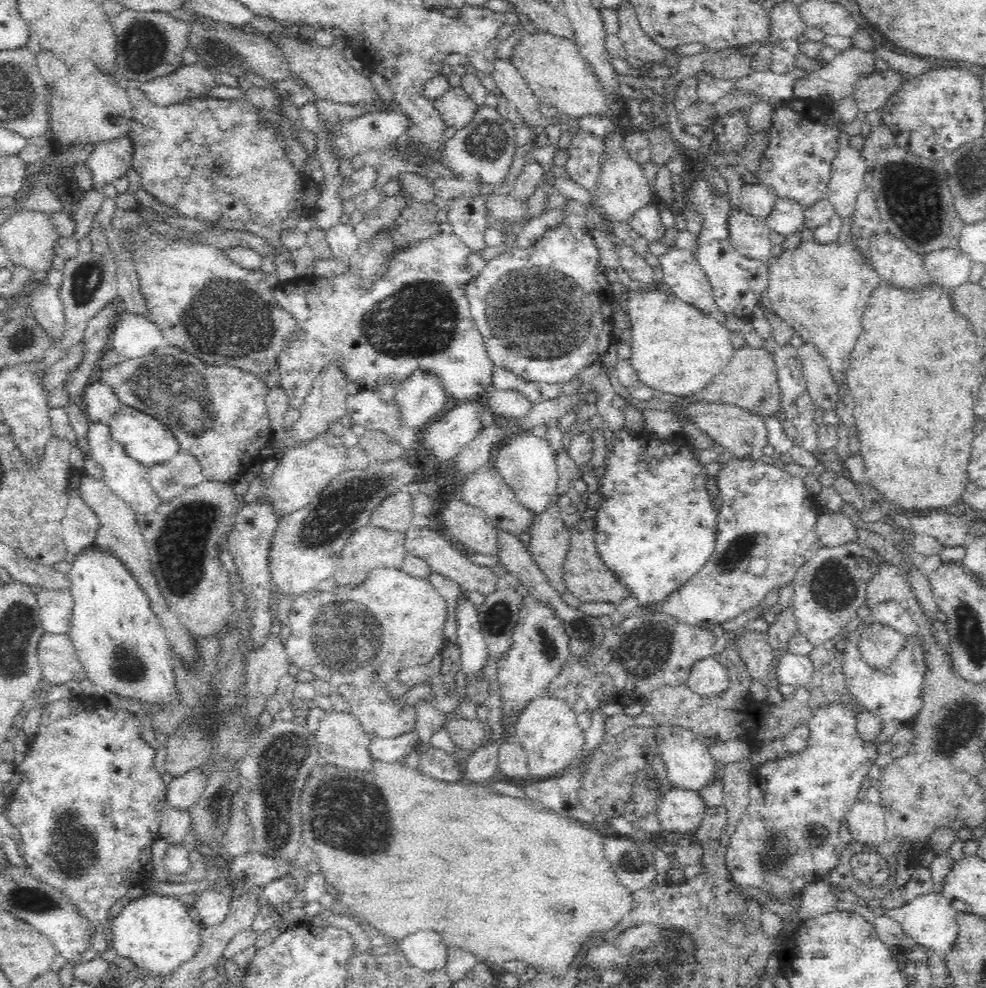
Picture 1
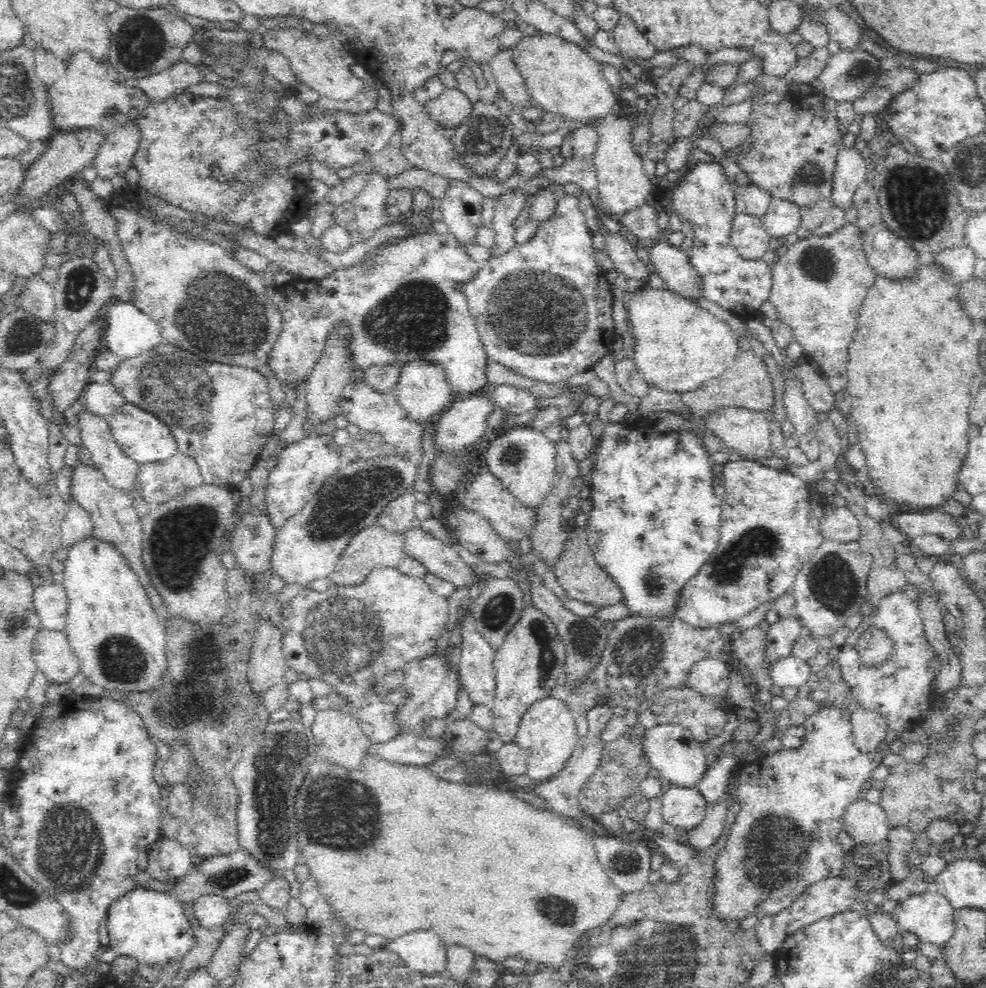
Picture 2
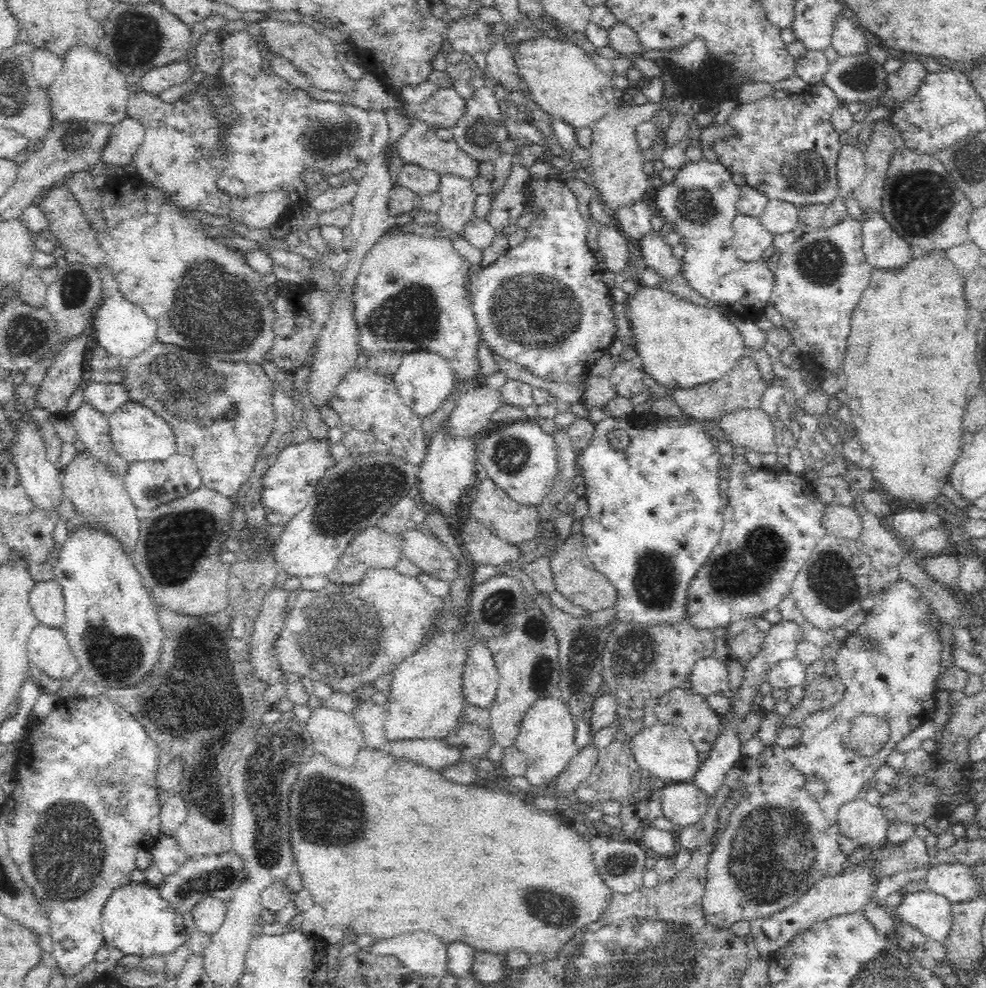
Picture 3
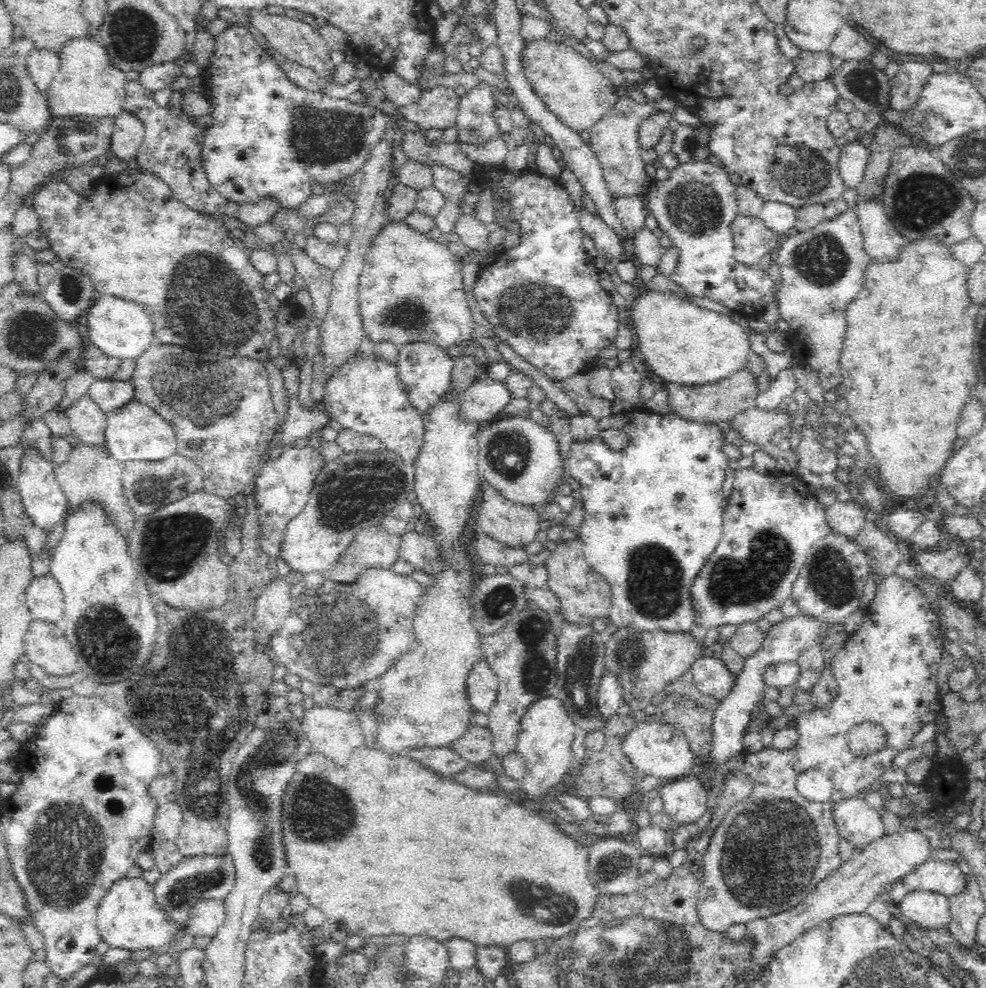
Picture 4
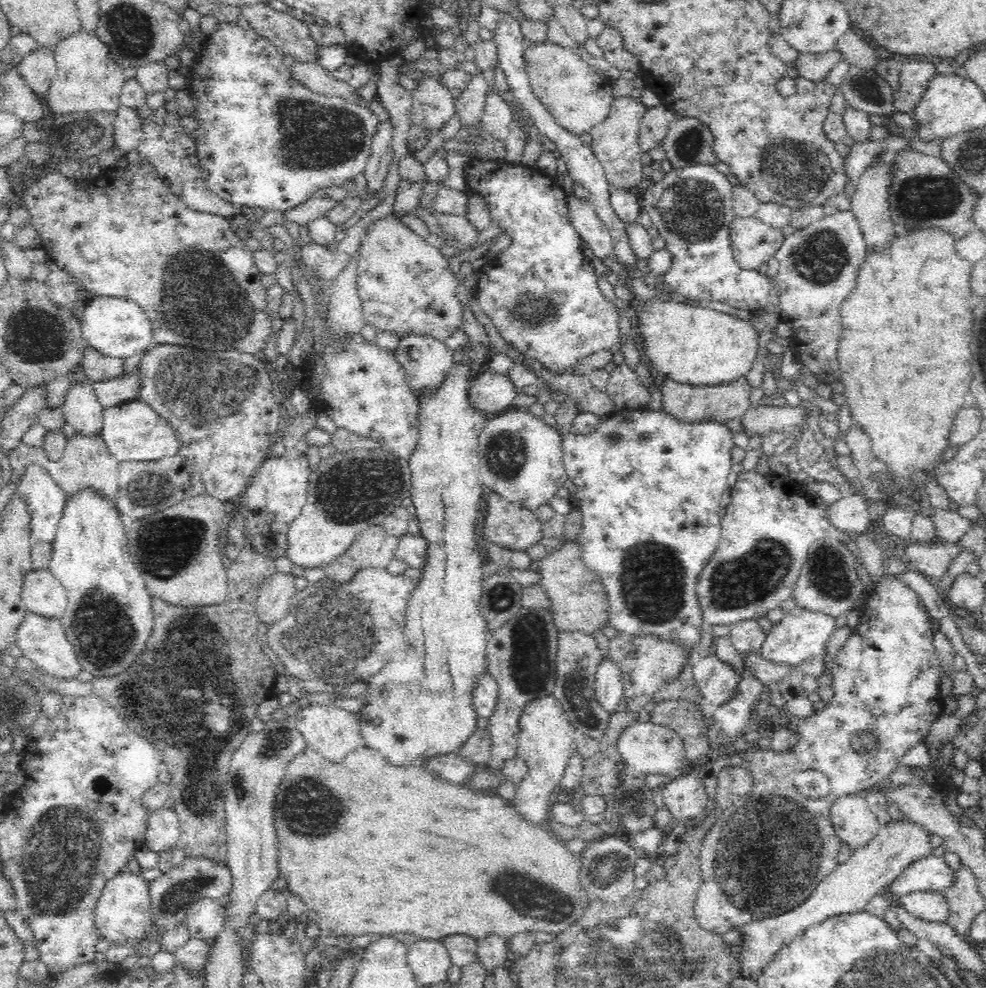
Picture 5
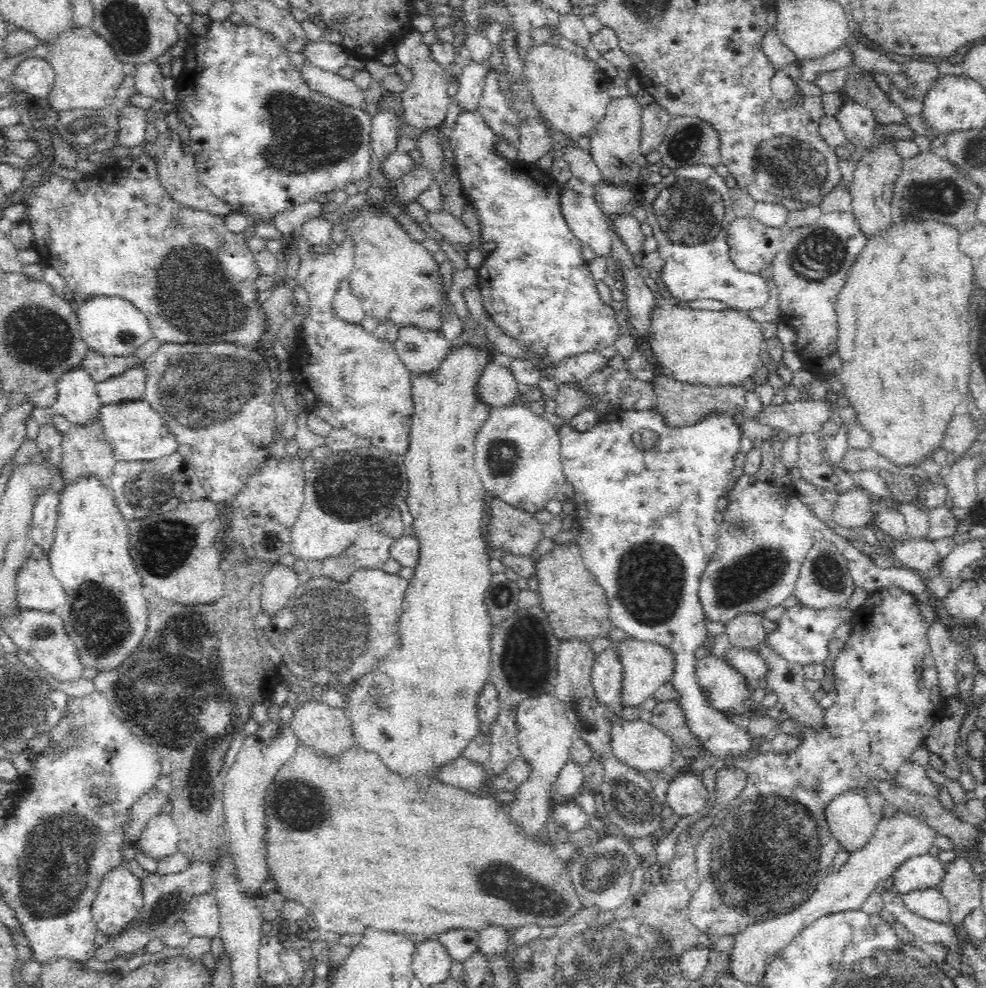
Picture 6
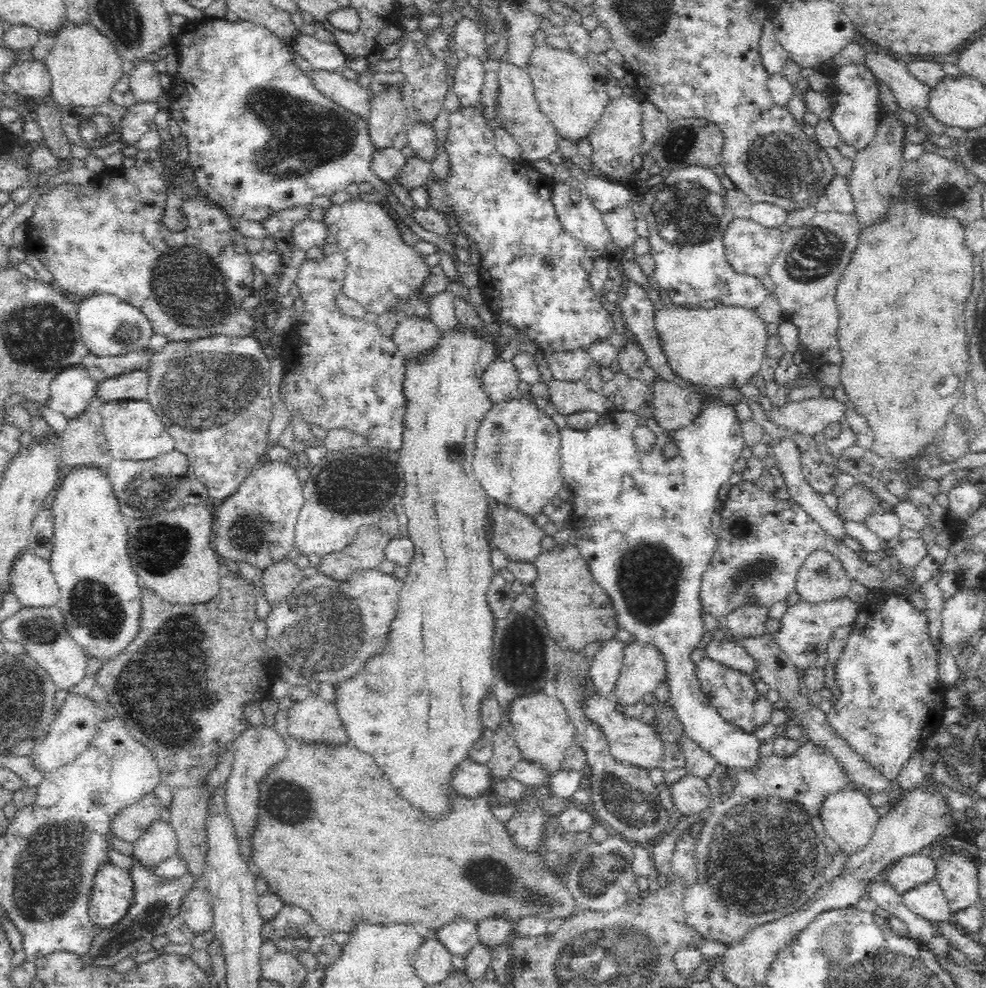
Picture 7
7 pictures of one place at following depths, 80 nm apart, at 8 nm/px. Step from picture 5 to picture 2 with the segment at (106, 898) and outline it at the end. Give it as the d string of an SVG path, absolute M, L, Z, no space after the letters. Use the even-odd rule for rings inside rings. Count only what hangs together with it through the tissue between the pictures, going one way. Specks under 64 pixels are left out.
M134 887L132 892L112 902L107 913L106 928L109 947L117 955L132 956L139 964L168 968L169 962L180 962L194 946L196 935L180 899L171 892Z

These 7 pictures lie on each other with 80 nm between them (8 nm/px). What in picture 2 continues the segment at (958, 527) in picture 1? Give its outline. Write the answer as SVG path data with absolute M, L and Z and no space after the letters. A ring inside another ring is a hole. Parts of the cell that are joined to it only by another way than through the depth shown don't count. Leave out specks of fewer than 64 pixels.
M936 510L930 513L904 512L893 517L895 528L899 528L898 530L910 539L926 533L952 543L960 540L964 534L964 526L960 524L958 517Z

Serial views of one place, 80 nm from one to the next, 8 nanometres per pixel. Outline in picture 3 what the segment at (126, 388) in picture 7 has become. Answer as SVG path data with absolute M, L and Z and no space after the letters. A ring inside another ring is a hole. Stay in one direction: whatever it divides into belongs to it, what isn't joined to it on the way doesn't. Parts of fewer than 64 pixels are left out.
M88 382L85 389L84 402L104 415L112 414L119 406L130 401L120 383Z

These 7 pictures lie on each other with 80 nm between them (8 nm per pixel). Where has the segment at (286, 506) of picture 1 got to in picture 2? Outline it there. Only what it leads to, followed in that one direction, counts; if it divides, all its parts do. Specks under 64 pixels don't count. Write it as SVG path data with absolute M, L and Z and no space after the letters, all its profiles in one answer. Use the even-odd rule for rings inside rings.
M332 433L308 435L280 447L275 456L277 464L269 472L265 490L266 512L276 530L286 519L298 514L316 496L326 480L344 466L340 458L340 448Z

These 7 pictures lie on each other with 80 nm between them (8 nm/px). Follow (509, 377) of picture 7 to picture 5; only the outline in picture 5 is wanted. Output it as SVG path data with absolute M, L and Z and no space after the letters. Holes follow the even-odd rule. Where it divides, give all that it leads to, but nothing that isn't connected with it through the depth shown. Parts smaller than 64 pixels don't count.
M487 366L470 382L467 393L470 409L486 420L508 410L518 396L506 374L490 372Z

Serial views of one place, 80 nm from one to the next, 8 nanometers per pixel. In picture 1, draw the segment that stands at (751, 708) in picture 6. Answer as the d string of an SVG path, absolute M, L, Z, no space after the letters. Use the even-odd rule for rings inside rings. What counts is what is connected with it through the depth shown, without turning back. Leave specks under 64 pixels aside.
M704 658L696 662L684 684L696 695L719 695L729 687L729 674L716 658Z

